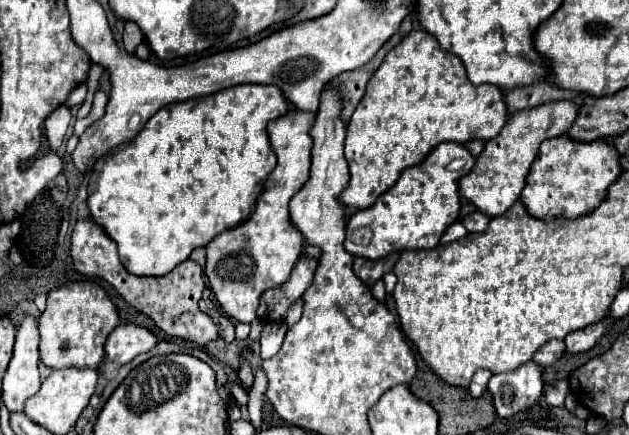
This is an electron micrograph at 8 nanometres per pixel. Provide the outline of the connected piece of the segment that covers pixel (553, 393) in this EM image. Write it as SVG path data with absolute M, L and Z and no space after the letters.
M560 382L555 385L546 384L544 386L546 402L549 406L564 408L565 399L571 393L567 392L567 388L564 387Z

